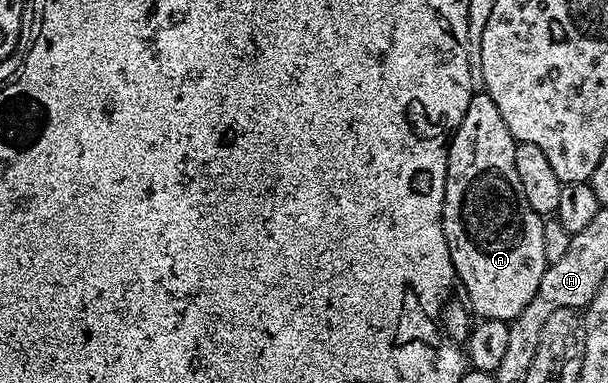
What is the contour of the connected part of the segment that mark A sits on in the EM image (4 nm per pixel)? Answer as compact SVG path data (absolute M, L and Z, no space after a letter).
M479 90L474 93L465 110L465 118L459 124L459 129L455 131L447 149L447 201L443 204L443 218L447 230L447 244L451 247L451 260L455 263L455 272L459 276L462 287L471 298L470 307L480 313L478 314L484 320L505 320L513 321L529 306L533 294L537 294L537 286L541 286L541 278L545 274L548 266L547 256L545 254L545 230L543 229L544 217L529 206L529 198L525 198L525 186L521 186L521 174L517 174L517 158L515 157L516 146L515 135L505 124L505 118L501 116L501 110L497 108L497 102L493 100L486 90Z

